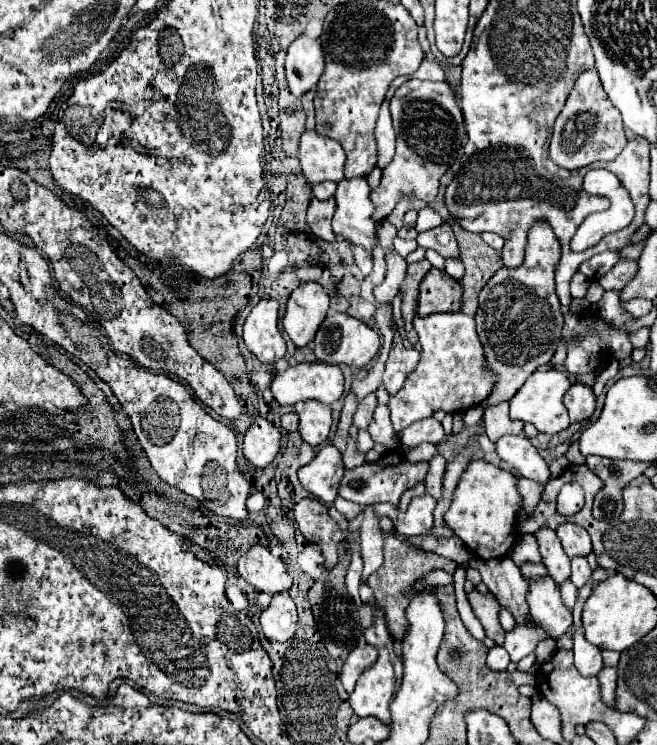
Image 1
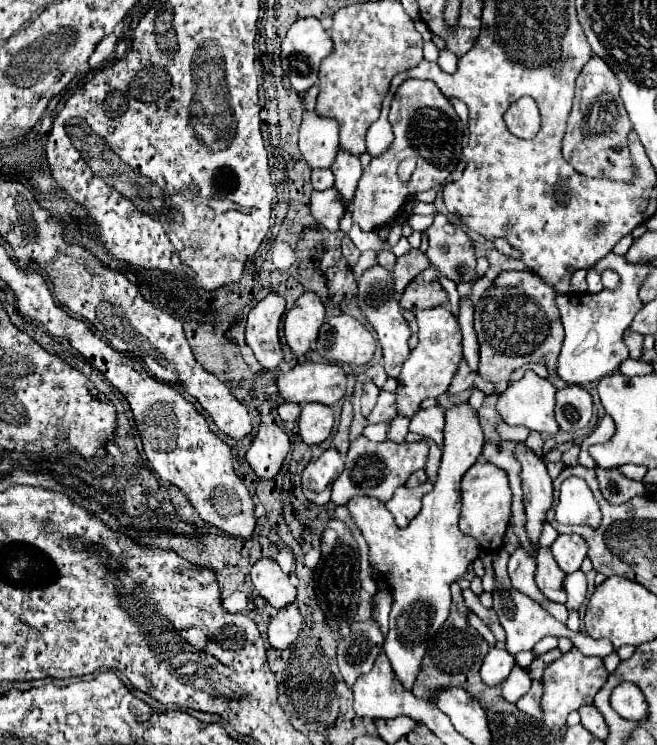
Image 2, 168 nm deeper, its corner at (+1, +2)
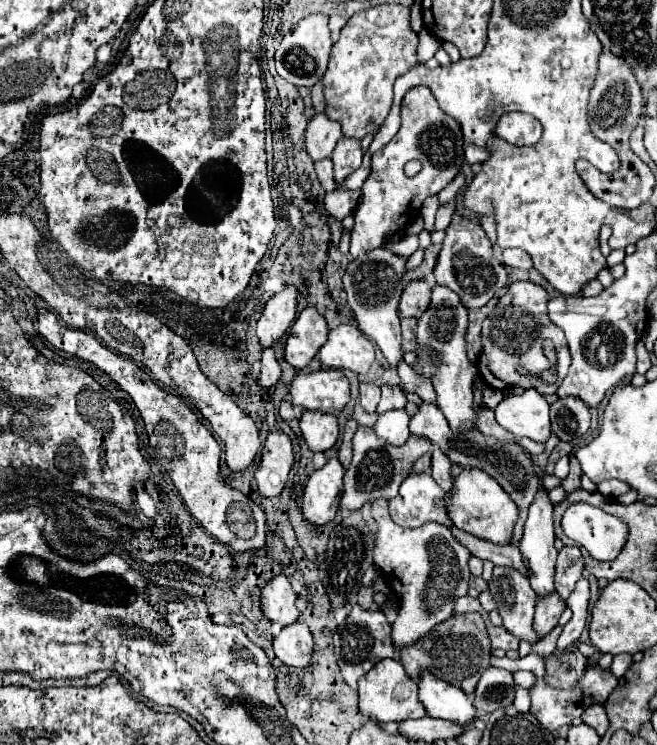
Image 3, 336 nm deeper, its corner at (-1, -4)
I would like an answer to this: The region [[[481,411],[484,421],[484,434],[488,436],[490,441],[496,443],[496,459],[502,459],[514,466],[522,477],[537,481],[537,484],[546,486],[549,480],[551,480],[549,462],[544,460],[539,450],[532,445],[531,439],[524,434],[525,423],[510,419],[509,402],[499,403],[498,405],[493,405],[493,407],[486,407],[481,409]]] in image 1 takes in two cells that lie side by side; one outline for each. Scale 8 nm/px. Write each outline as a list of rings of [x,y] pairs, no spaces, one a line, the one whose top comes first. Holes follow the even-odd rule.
[[[509,402],[499,403],[493,407],[481,409],[484,421],[484,431],[493,443],[508,434],[524,434],[525,423],[512,421],[509,416]]]
[[[508,434],[496,442],[496,459],[502,459],[515,467],[522,477],[546,486],[551,480],[549,462],[526,434]]]

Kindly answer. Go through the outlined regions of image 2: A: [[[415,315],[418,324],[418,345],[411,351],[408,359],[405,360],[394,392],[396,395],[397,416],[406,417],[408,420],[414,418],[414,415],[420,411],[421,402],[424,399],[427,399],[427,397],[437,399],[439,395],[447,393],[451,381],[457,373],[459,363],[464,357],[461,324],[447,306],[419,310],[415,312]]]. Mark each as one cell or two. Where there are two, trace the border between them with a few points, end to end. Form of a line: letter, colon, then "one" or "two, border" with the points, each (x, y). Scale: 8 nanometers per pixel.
A: one

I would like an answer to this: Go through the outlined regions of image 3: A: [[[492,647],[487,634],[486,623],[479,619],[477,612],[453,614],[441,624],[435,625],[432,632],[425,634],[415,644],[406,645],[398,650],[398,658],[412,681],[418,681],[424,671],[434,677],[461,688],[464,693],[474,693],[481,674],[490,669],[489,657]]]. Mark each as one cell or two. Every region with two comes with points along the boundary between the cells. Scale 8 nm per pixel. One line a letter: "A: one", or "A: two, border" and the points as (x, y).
A: one

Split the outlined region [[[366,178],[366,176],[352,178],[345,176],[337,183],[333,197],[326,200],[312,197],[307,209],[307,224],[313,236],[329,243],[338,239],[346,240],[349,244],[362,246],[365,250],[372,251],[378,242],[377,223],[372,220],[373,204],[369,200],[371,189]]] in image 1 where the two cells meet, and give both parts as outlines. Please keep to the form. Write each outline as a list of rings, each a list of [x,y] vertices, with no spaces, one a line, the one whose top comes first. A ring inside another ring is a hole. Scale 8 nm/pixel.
[[[345,176],[337,183],[332,230],[338,239],[371,252],[378,242],[377,223],[372,220],[373,204],[369,200],[371,189],[366,178]]]
[[[334,196],[326,200],[312,197],[307,209],[307,224],[313,236],[329,243],[338,240],[337,235],[332,230],[332,219],[335,209],[336,202]]]

